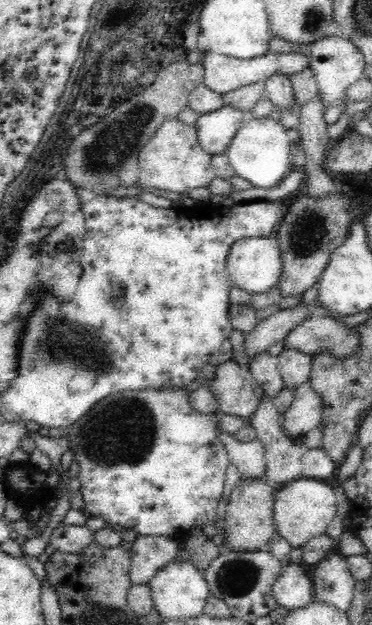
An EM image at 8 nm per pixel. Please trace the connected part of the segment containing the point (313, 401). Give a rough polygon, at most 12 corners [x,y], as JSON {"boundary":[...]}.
{"boundary":[[310,380],[295,389],[281,423],[291,437],[319,427],[322,396]]}

